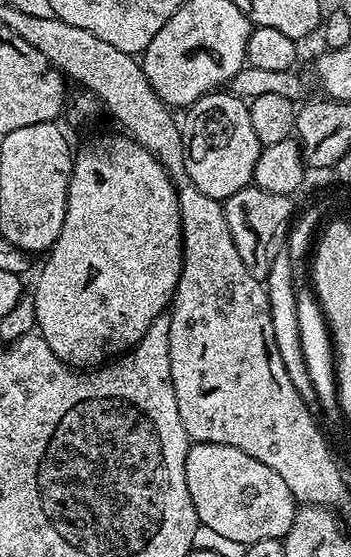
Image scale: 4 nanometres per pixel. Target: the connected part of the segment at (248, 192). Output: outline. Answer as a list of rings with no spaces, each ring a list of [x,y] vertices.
[[[248,185],[230,195],[223,203],[225,221],[229,221],[229,229],[233,233],[237,249],[260,281],[268,278],[277,253],[288,246],[288,235],[292,229],[293,216],[296,214],[291,202],[292,196],[269,193],[260,187]]]

